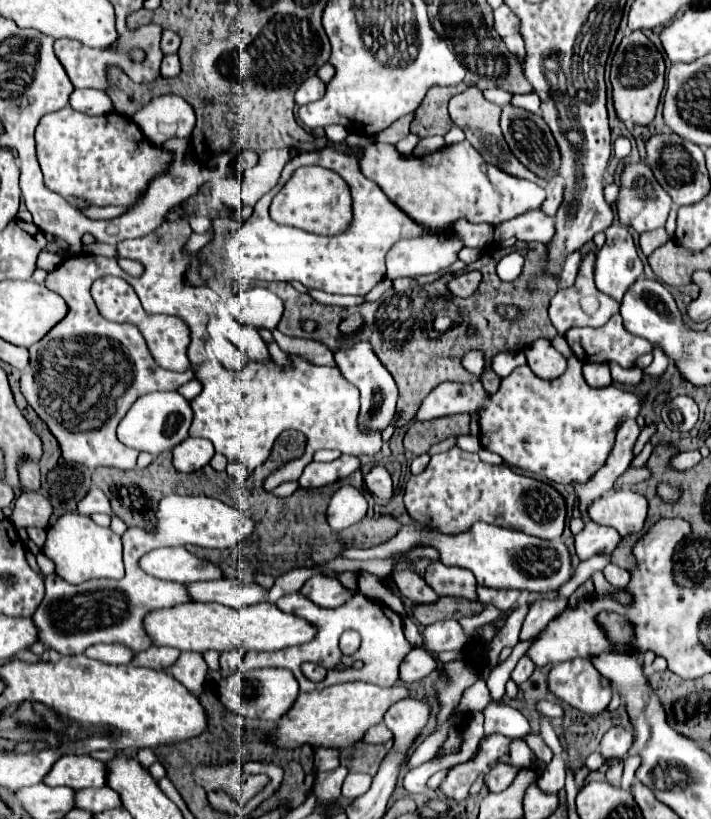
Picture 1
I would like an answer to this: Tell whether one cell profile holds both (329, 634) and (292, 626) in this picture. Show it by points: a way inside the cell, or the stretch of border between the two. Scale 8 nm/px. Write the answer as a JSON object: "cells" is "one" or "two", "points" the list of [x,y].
{"cells":"two","points":[[280,651],[312,642],[319,633],[319,628],[311,621],[300,617],[299,614],[286,613],[276,604]]}

